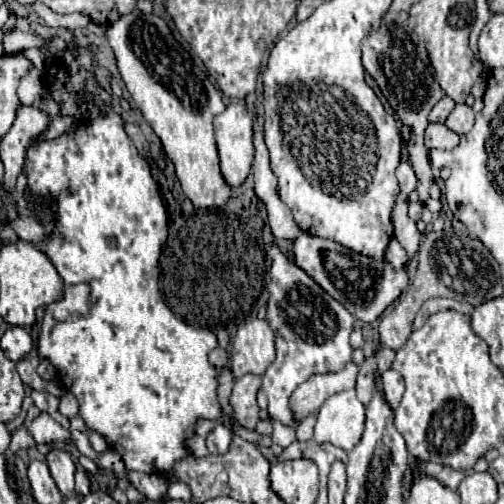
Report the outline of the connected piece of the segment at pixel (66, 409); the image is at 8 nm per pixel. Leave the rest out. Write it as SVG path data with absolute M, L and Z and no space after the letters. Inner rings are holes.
M66 393L62 399L60 399L60 413L66 415L68 419L76 417L78 415L78 401L72 393Z

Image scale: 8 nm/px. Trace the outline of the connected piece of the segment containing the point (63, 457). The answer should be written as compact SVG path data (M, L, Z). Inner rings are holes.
M50 451L46 455L50 473L62 493L62 497L72 497L74 495L74 461L68 451Z

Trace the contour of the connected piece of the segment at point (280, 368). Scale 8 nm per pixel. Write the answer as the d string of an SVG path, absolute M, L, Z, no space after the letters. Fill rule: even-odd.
M278 245L268 247L272 267L268 273L268 313L266 321L276 333L276 359L262 375L262 391L268 397L268 413L272 419L296 427L288 399L292 391L316 373L342 371L352 361L350 333L354 315L330 297L304 269L300 269Z

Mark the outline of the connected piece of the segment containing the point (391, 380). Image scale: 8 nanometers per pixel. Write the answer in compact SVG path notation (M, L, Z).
M388 369L384 375L382 375L382 395L386 399L386 403L396 409L400 405L400 399L402 399L402 393L404 393L404 385L402 385L402 375L394 369Z

